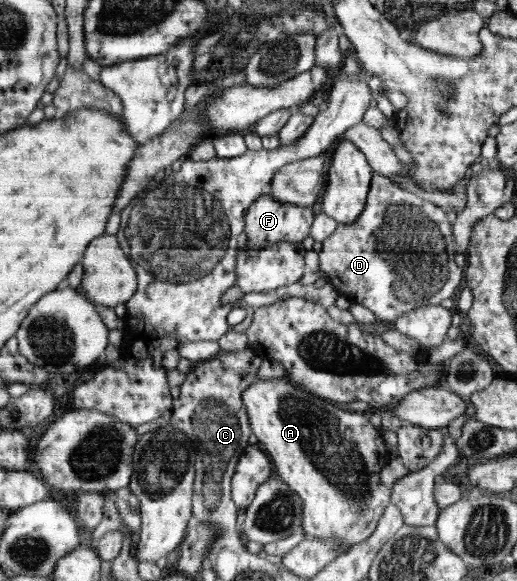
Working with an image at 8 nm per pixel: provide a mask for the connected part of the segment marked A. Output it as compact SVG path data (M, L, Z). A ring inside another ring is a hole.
M273 378L268 380L257 379L252 384L249 384L243 390L241 394L241 400L245 405L248 420L251 426L252 433L258 438L259 445L264 448L265 452L270 453L271 460L275 463L275 472L285 480L285 484L301 496L301 502L303 502L303 522L301 523L301 529L305 532L305 537L310 538L333 538L339 542L338 556L343 556L351 550L351 546L362 543L363 540L367 540L374 534L375 528L378 527L379 519L385 514L386 507L391 503L391 490L387 486L381 483L381 470L389 464L389 454L385 450L385 444L383 444L383 438L381 434L375 430L375 426L361 414L357 414L356 411L345 412L345 410L339 410L337 406L333 406L333 401L317 396L314 393L307 392L306 389L292 384L287 378Z

